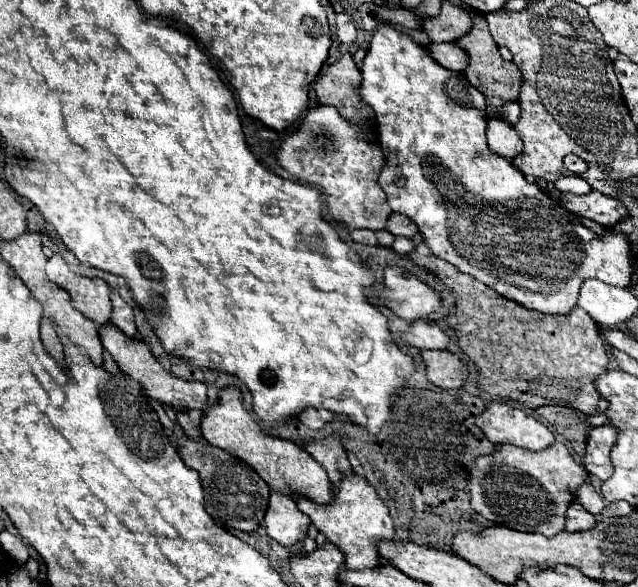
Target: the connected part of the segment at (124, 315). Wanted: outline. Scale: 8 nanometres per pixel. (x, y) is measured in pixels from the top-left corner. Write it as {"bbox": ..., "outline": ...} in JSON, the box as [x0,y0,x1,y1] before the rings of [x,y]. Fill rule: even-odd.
{"bbox":[110,292,136,338],"outline":[[[112,292],[110,298],[112,298],[112,306],[114,306],[110,324],[116,326],[120,332],[124,332],[128,338],[136,338],[136,324],[134,324],[132,308],[116,292]]]}

